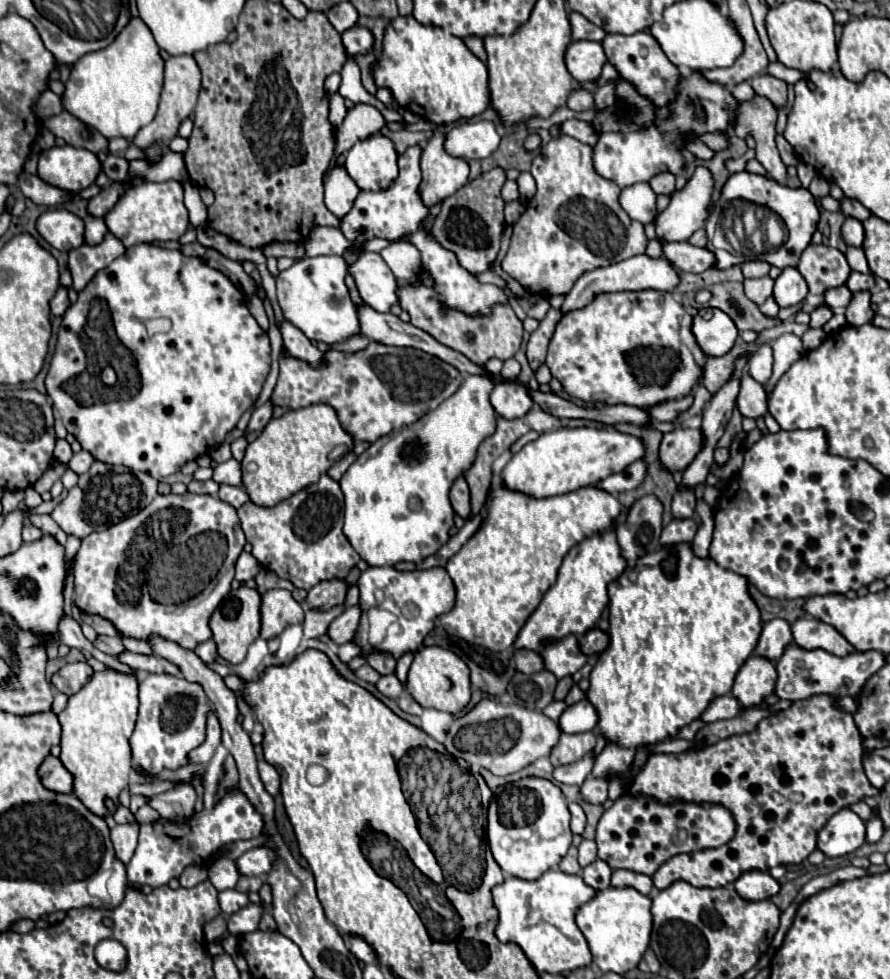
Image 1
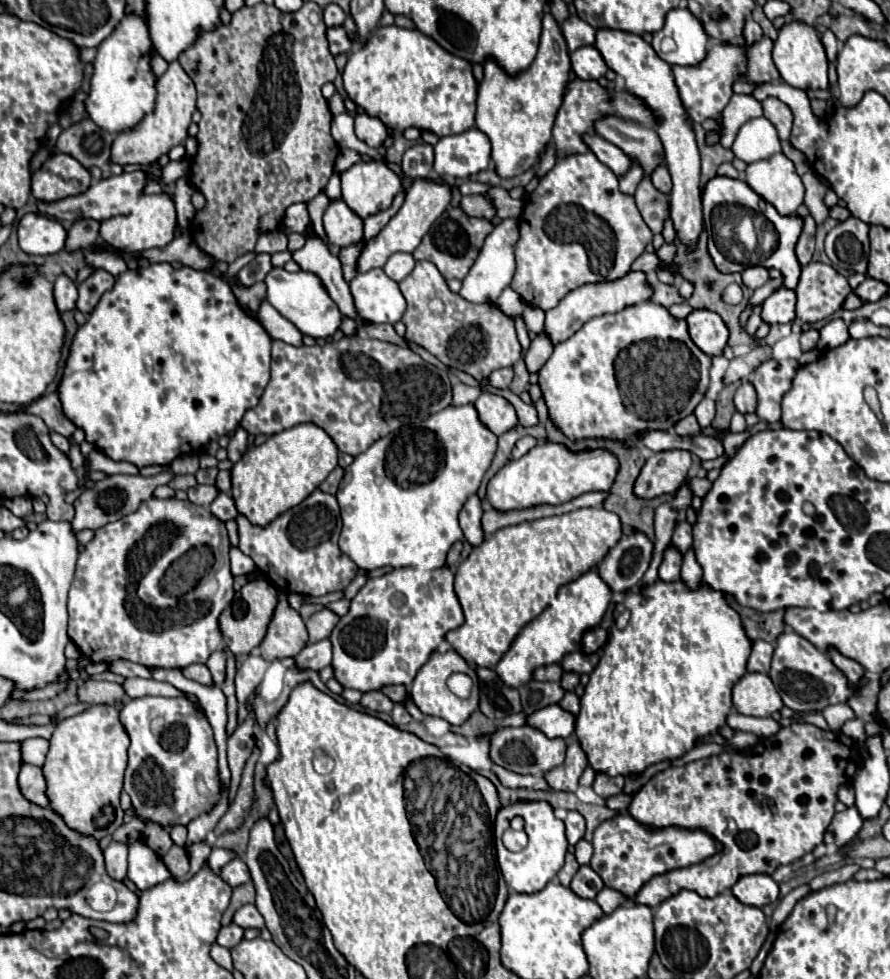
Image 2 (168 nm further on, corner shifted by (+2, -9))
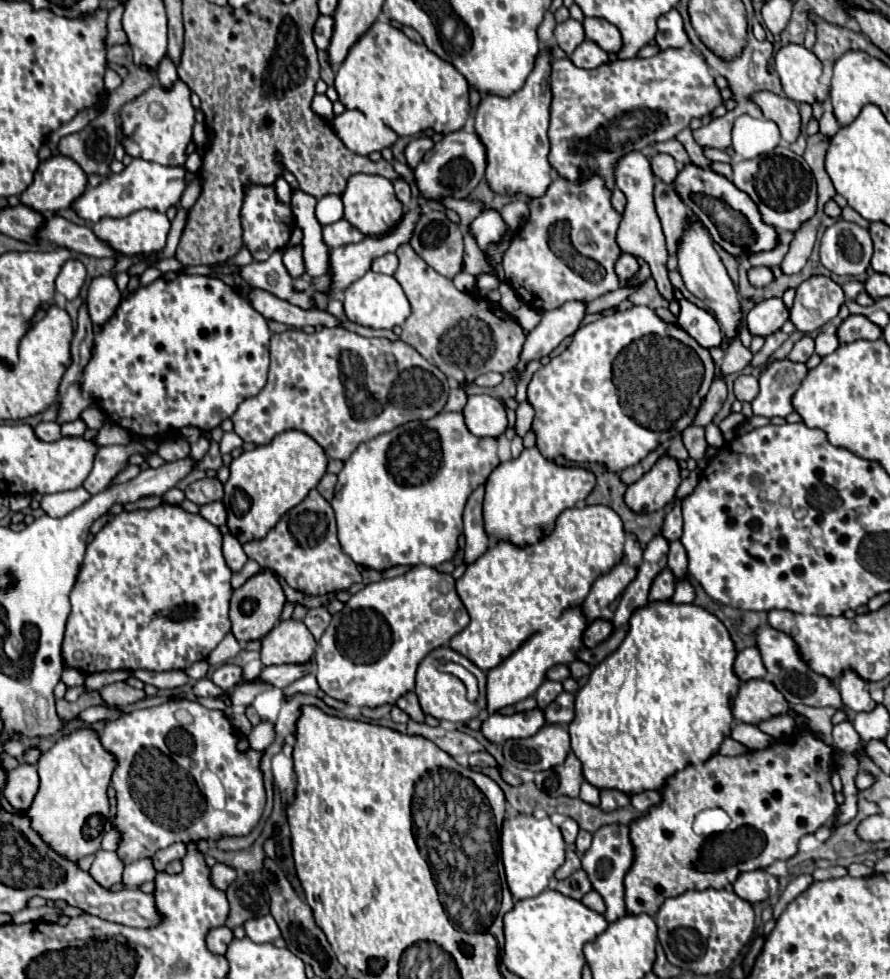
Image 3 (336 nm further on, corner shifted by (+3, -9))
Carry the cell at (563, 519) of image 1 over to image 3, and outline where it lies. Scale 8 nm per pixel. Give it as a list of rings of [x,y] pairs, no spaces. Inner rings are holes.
[[[604,505],[562,511],[552,533],[544,533],[538,543],[518,547],[510,541],[496,541],[456,581],[456,591],[470,615],[470,623],[452,637],[450,647],[482,671],[496,667],[532,633],[550,627],[552,619],[560,617],[564,609],[580,605],[594,579],[610,571],[622,555],[622,521],[616,511]]]

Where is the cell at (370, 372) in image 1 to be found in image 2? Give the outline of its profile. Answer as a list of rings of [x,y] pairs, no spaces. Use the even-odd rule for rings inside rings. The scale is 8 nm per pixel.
[[[343,335],[339,341],[325,341],[323,345],[313,345],[313,347],[307,347],[307,345],[289,345],[289,343],[281,343],[281,341],[273,341],[273,351],[271,351],[271,381],[269,385],[265,387],[265,393],[261,397],[261,401],[257,403],[255,409],[249,409],[243,419],[241,419],[241,427],[251,433],[251,435],[275,435],[283,429],[289,429],[293,425],[299,425],[299,423],[313,423],[317,427],[321,427],[331,439],[333,443],[337,445],[337,449],[341,453],[349,453],[349,455],[359,455],[361,451],[365,451],[371,443],[375,443],[377,439],[385,437],[387,433],[399,429],[401,425],[405,423],[419,423],[423,419],[427,419],[429,415],[445,409],[451,405],[451,381],[449,381],[449,375],[441,369],[437,369],[435,365],[429,365],[425,363],[417,353],[413,353],[411,349],[407,347],[399,347],[399,345],[393,345],[393,343],[385,343],[385,341],[379,341],[379,339],[369,339],[369,337],[359,337],[359,335]],[[355,411],[361,413],[359,419],[355,419]]]

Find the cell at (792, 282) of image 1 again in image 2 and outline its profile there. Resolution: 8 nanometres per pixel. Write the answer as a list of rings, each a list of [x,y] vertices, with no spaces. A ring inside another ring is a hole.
[[[785,287],[777,289],[761,309],[761,319],[769,325],[773,323],[791,323],[795,319],[795,291]]]

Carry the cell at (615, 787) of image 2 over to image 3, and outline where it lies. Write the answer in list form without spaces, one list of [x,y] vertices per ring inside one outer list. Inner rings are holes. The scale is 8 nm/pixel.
[[[602,789],[600,791],[600,807],[604,811],[614,811],[618,807],[626,807],[628,803],[630,803],[630,799],[622,791],[616,791],[616,789]]]

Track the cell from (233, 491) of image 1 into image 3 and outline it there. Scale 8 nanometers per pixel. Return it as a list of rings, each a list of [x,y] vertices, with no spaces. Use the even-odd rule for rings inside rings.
[[[222,501],[208,503],[208,505],[200,507],[200,515],[202,515],[208,523],[212,523],[212,525],[216,525],[216,527],[222,527],[222,525],[226,523],[226,517],[228,517]]]

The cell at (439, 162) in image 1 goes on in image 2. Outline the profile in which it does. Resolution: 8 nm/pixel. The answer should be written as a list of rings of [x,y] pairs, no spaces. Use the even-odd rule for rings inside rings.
[[[415,179],[411,189],[407,191],[405,203],[403,207],[397,211],[397,215],[369,241],[363,243],[361,253],[357,257],[357,273],[365,273],[369,269],[375,267],[383,267],[385,261],[393,255],[393,253],[411,253],[423,239],[423,235],[429,231],[429,227],[433,225],[433,221],[445,211],[445,207],[451,201],[451,187],[449,185],[439,185],[433,181],[425,181],[425,179]]]

